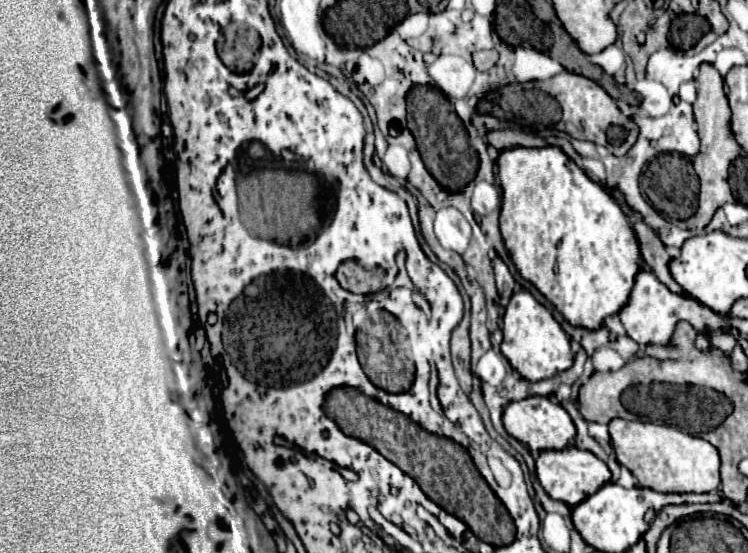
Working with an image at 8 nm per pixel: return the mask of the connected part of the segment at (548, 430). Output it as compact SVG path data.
M532 396L520 402L510 402L504 408L502 420L504 420L506 432L514 436L516 440L520 440L522 444L526 444L532 452L564 450L574 442L574 436L576 436L576 426L572 418L568 416L568 412L560 404L552 404L548 398L542 398L542 396Z

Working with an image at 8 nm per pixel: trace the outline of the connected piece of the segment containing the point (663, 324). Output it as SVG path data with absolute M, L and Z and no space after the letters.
M642 270L636 276L636 284L634 284L634 290L630 294L630 300L620 310L618 318L622 320L622 324L626 328L626 334L632 340L636 340L640 346L648 346L648 344L670 346L672 334L676 330L676 324L682 322L682 320L690 322L692 328L696 332L702 332L702 334L708 334L710 330L714 330L714 332L728 332L730 330L728 316L716 314L714 310L706 308L704 304L700 304L694 298L688 298L688 296L682 296L682 294L674 294L650 270Z

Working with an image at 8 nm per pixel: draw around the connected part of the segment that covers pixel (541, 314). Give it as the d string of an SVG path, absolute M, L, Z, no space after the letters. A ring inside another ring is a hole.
M526 290L516 292L504 312L504 340L502 354L508 358L512 368L526 380L538 382L544 378L552 378L558 372L564 372L572 366L574 354L570 350L570 340L562 326L554 320L554 316L534 300L534 296Z

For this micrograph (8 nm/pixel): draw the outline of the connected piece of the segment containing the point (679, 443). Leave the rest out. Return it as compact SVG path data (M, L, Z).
M614 418L608 428L618 462L626 466L642 486L676 494L704 494L720 488L720 454L710 442L684 434L684 430L676 426L651 421Z

